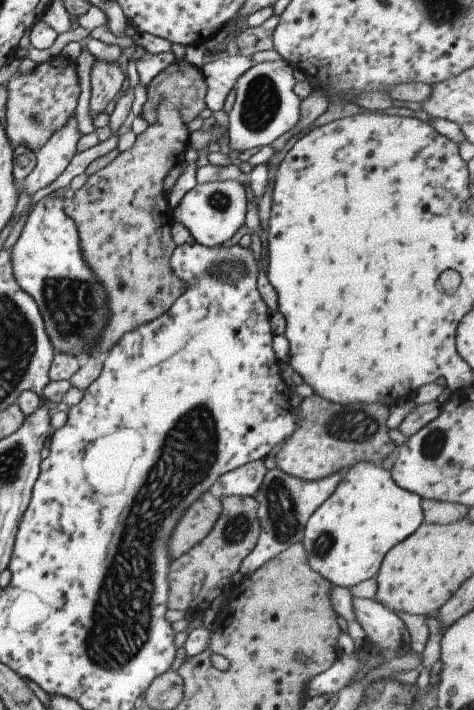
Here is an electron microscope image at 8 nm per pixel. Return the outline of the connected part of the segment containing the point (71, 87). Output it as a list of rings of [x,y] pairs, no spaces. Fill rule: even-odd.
[[[55,55],[51,61],[37,65],[30,74],[17,75],[6,84],[5,127],[12,148],[23,146],[34,153],[65,126],[74,113],[79,96],[79,83],[74,61]]]

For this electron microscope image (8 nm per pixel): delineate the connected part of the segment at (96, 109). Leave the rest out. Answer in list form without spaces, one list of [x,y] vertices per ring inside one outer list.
[[[96,57],[94,60],[89,70],[89,117],[91,119],[105,110],[109,100],[117,98],[124,77],[117,60],[111,63]]]

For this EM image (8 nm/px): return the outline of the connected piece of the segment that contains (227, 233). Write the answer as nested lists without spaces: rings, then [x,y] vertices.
[[[237,180],[225,182],[197,183],[187,191],[171,209],[172,222],[179,222],[189,231],[189,236],[194,242],[213,248],[223,242],[231,241],[245,230],[243,218],[247,210],[247,200],[245,199],[245,188]]]

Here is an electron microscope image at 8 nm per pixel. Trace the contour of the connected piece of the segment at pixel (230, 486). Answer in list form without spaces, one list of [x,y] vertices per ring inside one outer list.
[[[262,459],[247,462],[219,478],[222,496],[253,496],[261,486],[267,470]]]

